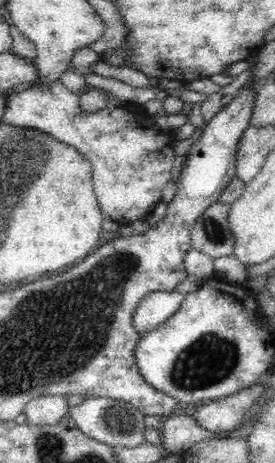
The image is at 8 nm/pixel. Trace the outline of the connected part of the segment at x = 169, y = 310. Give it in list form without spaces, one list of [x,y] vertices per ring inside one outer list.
[[[175,290],[149,293],[134,309],[132,326],[138,334],[152,331],[157,325],[172,317],[182,302],[185,293]]]

